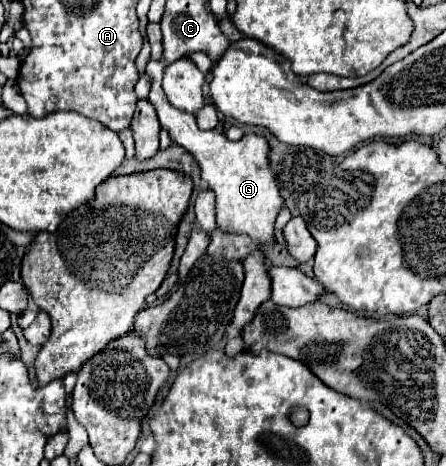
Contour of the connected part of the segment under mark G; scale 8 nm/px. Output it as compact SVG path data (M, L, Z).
M157 60L147 62L145 74L149 74L149 78L151 78L149 102L157 110L161 128L165 128L169 132L171 142L179 144L189 154L193 154L193 158L197 160L197 164L201 168L201 178L215 192L215 196L217 196L217 226L225 234L245 234L259 244L273 246L275 244L273 224L275 224L275 218L279 216L279 212L285 210L285 200L281 198L277 176L273 174L273 170L269 166L267 138L261 134L249 132L249 134L243 134L241 140L233 142L217 130L207 130L207 132L199 130L193 114L185 114L185 112L177 110L165 98L165 92L161 88L163 70L165 70L163 62L157 62Z

